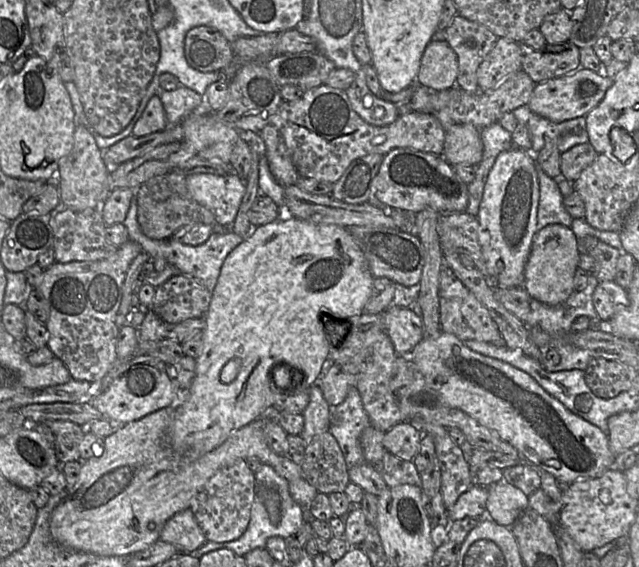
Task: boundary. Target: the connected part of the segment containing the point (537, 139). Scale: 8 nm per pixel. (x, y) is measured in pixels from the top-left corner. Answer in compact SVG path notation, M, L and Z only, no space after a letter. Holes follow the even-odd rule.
M527 104L514 109L512 114L519 124L528 128L532 142L530 152L533 155L538 154L547 142L556 143L561 155L572 147L589 141L585 116L554 123L532 112ZM575 127L581 129L579 135L573 135L572 129Z

